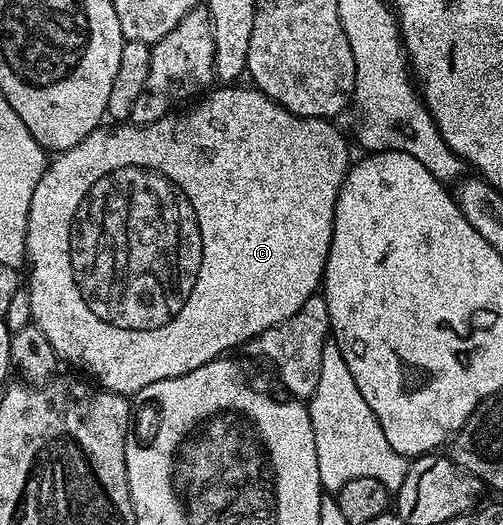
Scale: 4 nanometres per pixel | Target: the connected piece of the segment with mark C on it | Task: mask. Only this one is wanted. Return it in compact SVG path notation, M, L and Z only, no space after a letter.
M227 84L219 88L223 90L212 89L206 96L200 97L198 101L191 104L196 104L196 106L188 105L183 108L188 108L188 110L180 109L178 112L166 114L164 118L148 126L136 126L134 124L100 125L99 129L93 131L89 136L85 136L85 140L81 140L81 144L56 153L48 161L47 169L44 170L41 180L37 180L37 188L33 188L33 200L29 204L27 261L25 263L26 269L31 269L28 274L25 274L25 289L31 305L32 323L41 328L41 332L45 332L45 338L49 340L49 344L53 344L53 352L59 358L60 363L66 364L68 362L69 365L76 366L79 370L84 370L84 372L79 372L86 375L88 379L94 380L104 390L112 390L118 394L126 394L128 396L137 396L145 388L149 388L149 384L157 384L157 380L169 380L173 376L181 376L182 374L193 372L193 368L201 368L207 362L212 362L214 358L231 352L234 346L240 345L239 347L242 347L261 332L273 328L273 324L281 324L285 320L289 320L289 316L296 314L305 304L305 300L309 300L320 289L323 273L325 272L325 264L329 256L329 244L333 240L333 216L337 208L337 196L341 192L348 170L353 165L351 150L347 147L347 142L343 139L342 132L335 127L336 123L334 121L325 118L302 118L285 108L281 108L281 104L277 104L269 96L262 94L260 90L254 89L250 85L247 85L248 87L239 85L243 84Z

